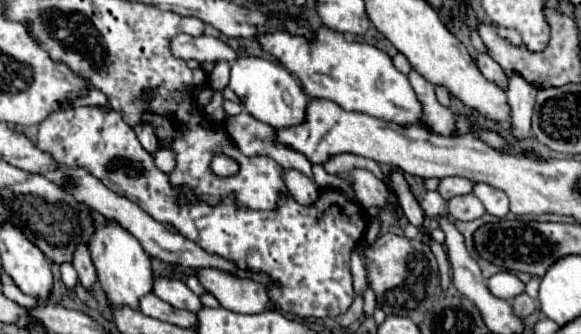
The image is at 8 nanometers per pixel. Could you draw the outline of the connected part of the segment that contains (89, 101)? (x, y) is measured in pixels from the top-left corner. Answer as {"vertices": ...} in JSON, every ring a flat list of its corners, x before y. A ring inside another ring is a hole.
{"vertices":[[94,89,88,97,76,99,72,105,64,105,64,109,68,109,68,107,80,107,80,105,106,105,106,103,108,103,108,97,104,97,104,93,100,93,100,89]]}

